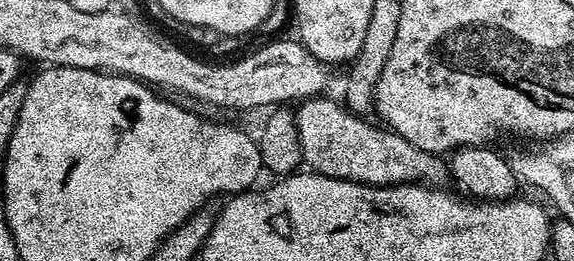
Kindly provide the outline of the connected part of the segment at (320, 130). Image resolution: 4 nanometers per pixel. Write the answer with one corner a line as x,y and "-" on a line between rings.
310,97
296,108
299,145
304,166
310,172
326,175
332,179
346,179
352,183
366,183
372,187
394,187
400,183
419,183
422,185
441,185
450,178
449,168
444,158
427,153
411,141
399,137
388,127
376,122
368,123
368,118
354,113
348,107
326,97

